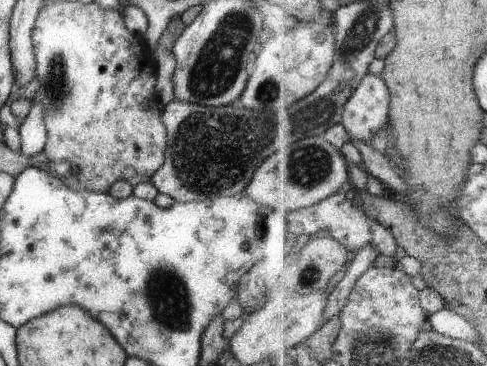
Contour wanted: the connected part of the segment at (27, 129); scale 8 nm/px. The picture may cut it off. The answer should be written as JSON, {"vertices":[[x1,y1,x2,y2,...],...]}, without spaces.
{"vertices":[[31,101,31,108,21,124,17,125,21,140,20,152,23,156,33,156,45,147,47,132,43,122,43,106]]}

